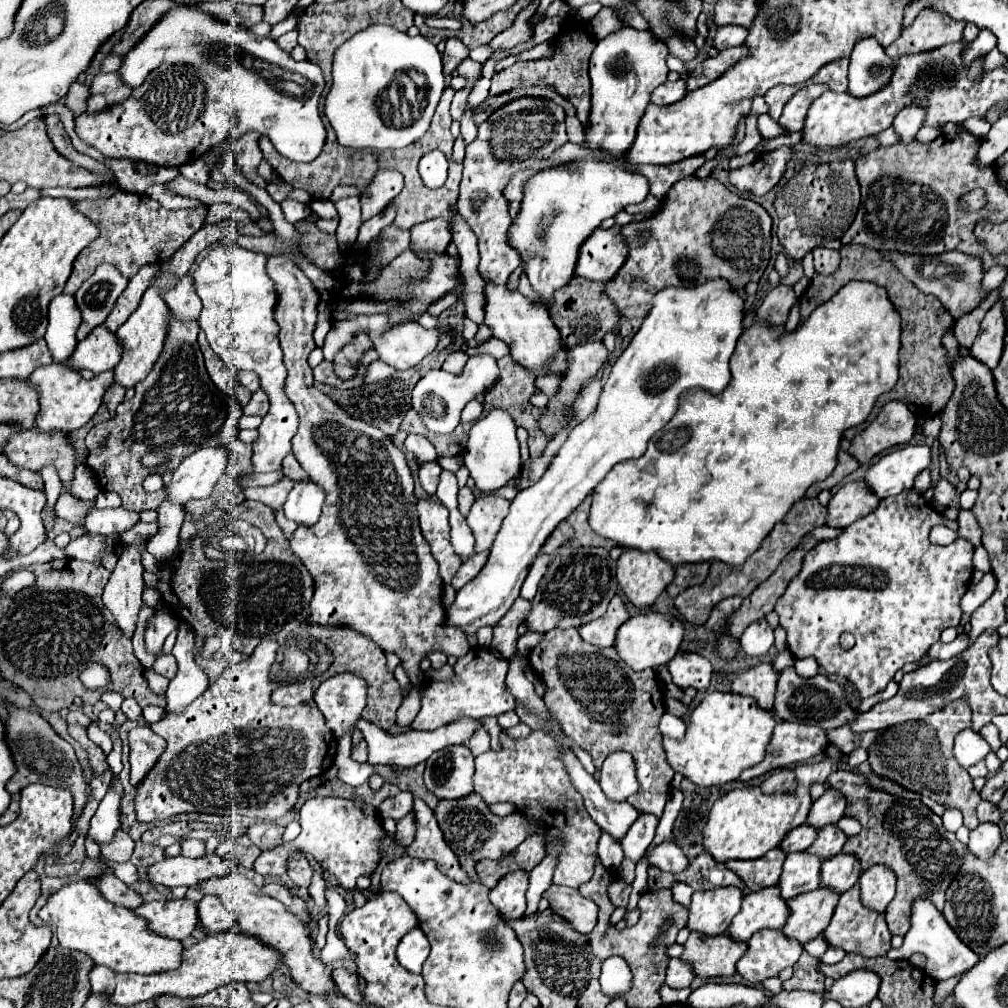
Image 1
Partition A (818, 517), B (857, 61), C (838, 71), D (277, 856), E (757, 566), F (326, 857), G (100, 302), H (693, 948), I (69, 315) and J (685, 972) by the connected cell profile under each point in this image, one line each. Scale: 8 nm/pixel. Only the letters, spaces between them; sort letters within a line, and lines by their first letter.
A E
B
C
D F
G
H
I
J

